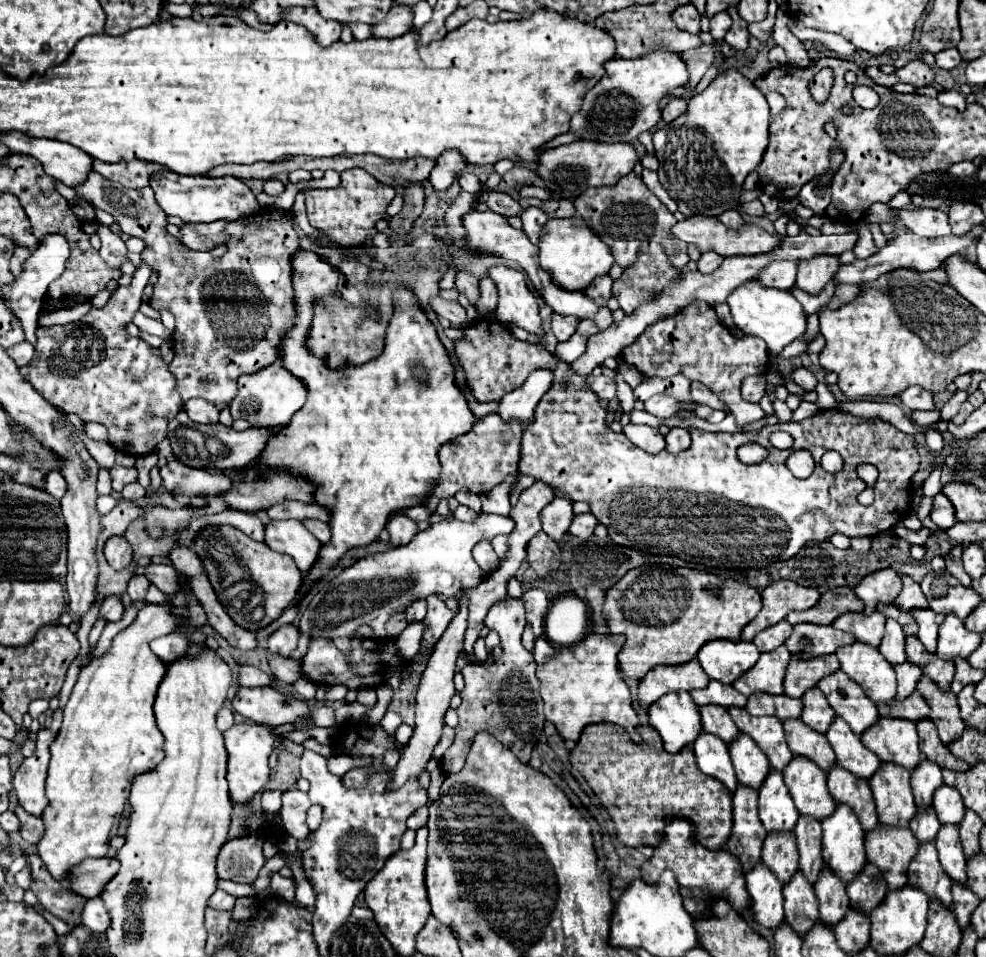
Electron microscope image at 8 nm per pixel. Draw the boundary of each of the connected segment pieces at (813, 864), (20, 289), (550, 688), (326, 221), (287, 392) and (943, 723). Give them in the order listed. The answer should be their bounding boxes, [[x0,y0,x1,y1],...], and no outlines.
[[795,817,823,885],[3,235,69,345],[535,633,641,741],[305,169,395,247],[231,359,307,427],[917,677,965,745]]

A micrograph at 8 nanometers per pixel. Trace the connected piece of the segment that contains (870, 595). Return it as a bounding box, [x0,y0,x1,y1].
[855,569,901,615]

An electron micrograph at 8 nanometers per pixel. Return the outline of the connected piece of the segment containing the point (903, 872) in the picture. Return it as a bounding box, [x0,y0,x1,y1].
[865,825,919,891]

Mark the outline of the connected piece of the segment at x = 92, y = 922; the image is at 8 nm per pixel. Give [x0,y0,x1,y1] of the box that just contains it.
[83,897,109,933]

